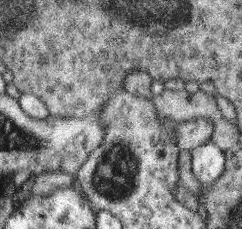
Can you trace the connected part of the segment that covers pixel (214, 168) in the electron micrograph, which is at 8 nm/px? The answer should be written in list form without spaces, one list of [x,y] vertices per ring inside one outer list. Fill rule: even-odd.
[[[214,141],[194,148],[192,155],[192,171],[202,186],[208,186],[222,175],[224,169],[224,153]]]

